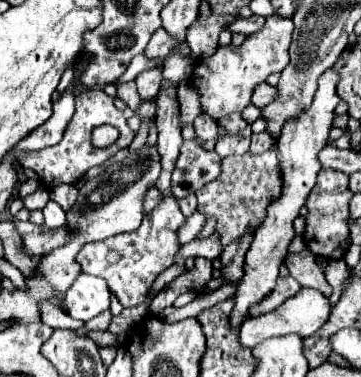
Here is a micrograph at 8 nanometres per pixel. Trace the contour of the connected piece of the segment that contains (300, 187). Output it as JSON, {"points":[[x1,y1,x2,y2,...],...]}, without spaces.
{"points":[[332,68,326,70,318,78,318,90,316,90,316,96,312,100,312,106,308,110,304,110,298,118,286,122,282,128,282,136,276,144,278,164,282,170,282,194,280,194,278,202,272,202,270,210,266,210,266,218,262,220,262,226,256,228,254,242,246,254,244,278,238,284,238,292,234,296,234,300,236,300,236,306,232,310,232,324,234,326,242,324,248,318,248,308,252,304,260,302,276,286,278,268,280,268,284,256,288,254,288,246,294,238,292,222,298,218,300,208,306,204,306,198,308,198,310,190,314,188,316,176,322,168,320,160,318,160,318,152,328,142,328,132,330,132,330,126,334,120,334,108,340,102,338,94,336,94,336,82,338,82,338,74]]}

